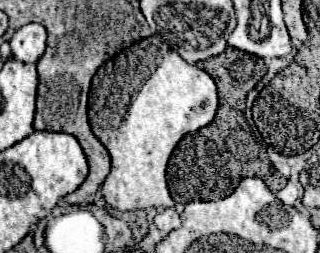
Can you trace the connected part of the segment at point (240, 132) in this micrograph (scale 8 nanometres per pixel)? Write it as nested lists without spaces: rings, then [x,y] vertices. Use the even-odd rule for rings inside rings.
[[[228,47],[218,57],[200,61],[198,67],[204,69],[216,81],[218,97],[220,97],[218,113],[208,127],[196,131],[192,139],[190,135],[186,135],[178,143],[168,163],[168,179],[190,179],[190,185],[188,189],[184,189],[184,195],[188,195],[188,199],[201,199],[201,201],[202,199],[204,201],[224,199],[232,195],[244,177],[260,177],[260,179],[264,177],[262,181],[272,191],[282,189],[286,183],[286,177],[276,173],[270,173],[270,177],[266,177],[266,169],[270,169],[270,161],[266,161],[268,157],[266,149],[262,149],[256,143],[252,129],[244,117],[244,109],[246,109],[244,103],[246,103],[248,91],[252,91],[254,85],[266,75],[264,59],[240,49]]]

